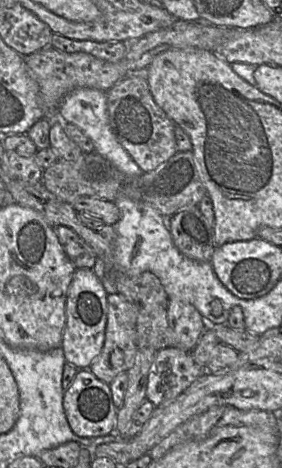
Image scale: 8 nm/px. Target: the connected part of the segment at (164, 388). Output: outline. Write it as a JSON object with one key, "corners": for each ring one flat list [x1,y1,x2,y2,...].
{"corners":[[177,347,160,349,148,375,146,400,150,401,155,407,171,401,184,392,204,372,204,367,194,361,190,351,184,351]]}

